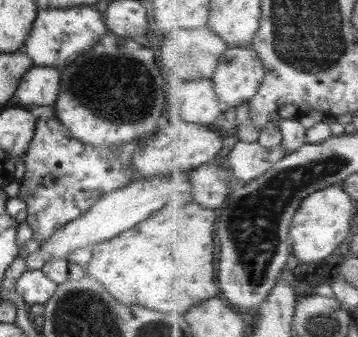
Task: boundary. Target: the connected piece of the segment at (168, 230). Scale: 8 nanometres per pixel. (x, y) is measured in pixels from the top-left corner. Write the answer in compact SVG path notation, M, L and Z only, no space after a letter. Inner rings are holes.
M196 201L186 204L169 202L138 226L133 226L110 240L103 240L100 244L92 246L90 261L85 264L86 275L102 284L108 294L119 303L135 304L163 313L186 314L198 303L212 299L220 292L214 268L215 230L214 210L203 207Z

